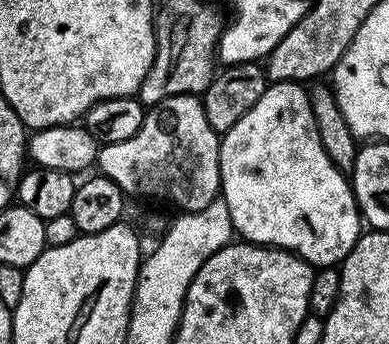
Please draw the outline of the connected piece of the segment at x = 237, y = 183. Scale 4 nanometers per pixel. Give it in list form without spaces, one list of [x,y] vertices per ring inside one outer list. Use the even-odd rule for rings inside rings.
[[[274,83],[266,86],[263,97],[259,97],[259,101],[255,101],[255,105],[251,105],[251,109],[247,109],[247,113],[243,113],[239,121],[235,121],[230,131],[224,132],[221,139],[221,195],[231,213],[234,232],[242,240],[292,251],[293,254],[301,256],[306,263],[317,269],[332,267],[344,261],[349,255],[349,250],[357,244],[363,234],[363,220],[357,209],[357,198],[353,195],[350,180],[346,172],[340,171],[331,161],[331,157],[327,157],[327,149],[323,149],[323,141],[319,141],[315,113],[311,113],[308,90],[301,83]]]

